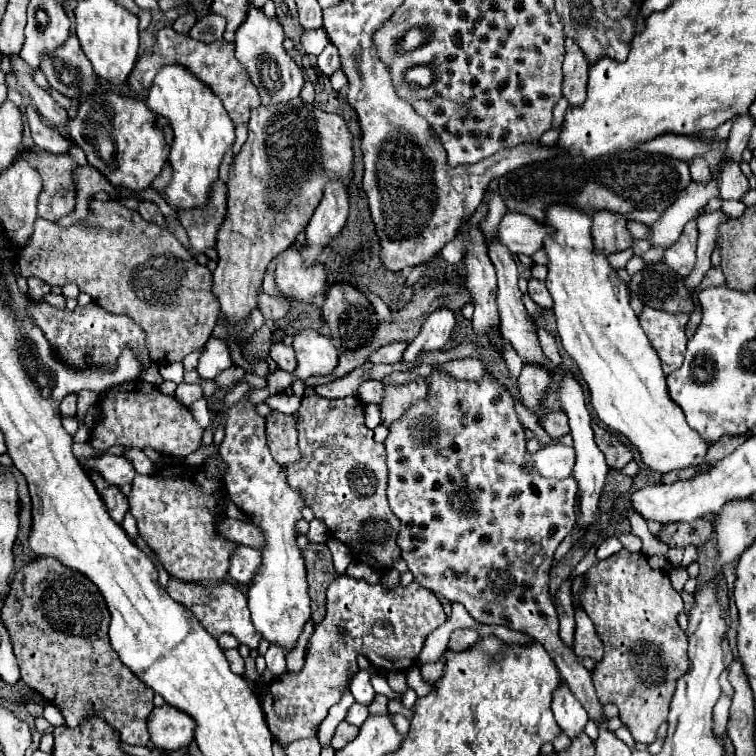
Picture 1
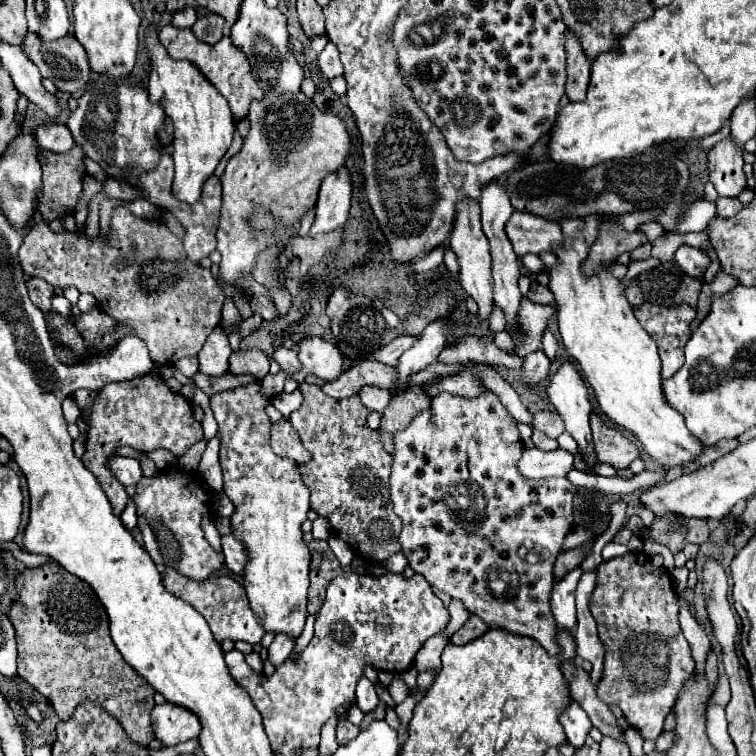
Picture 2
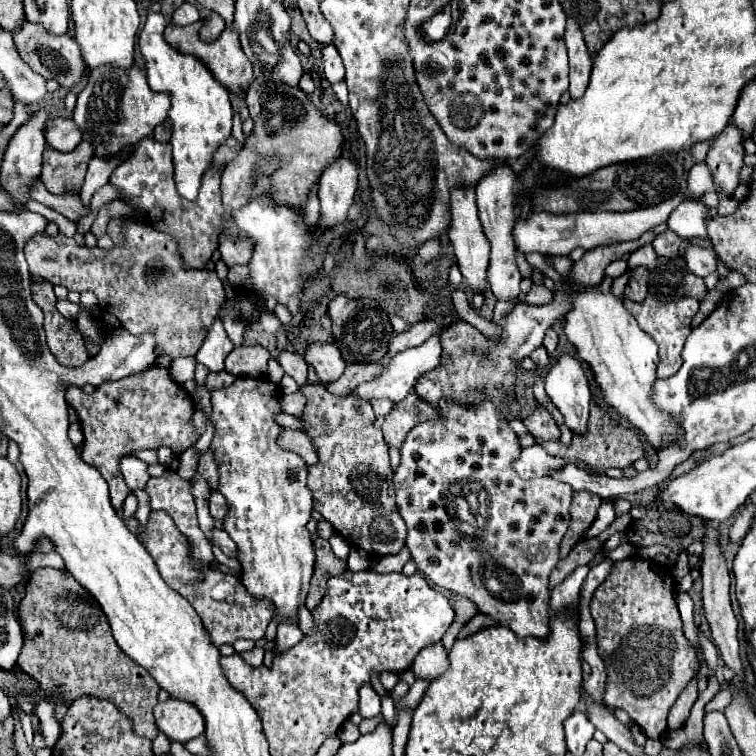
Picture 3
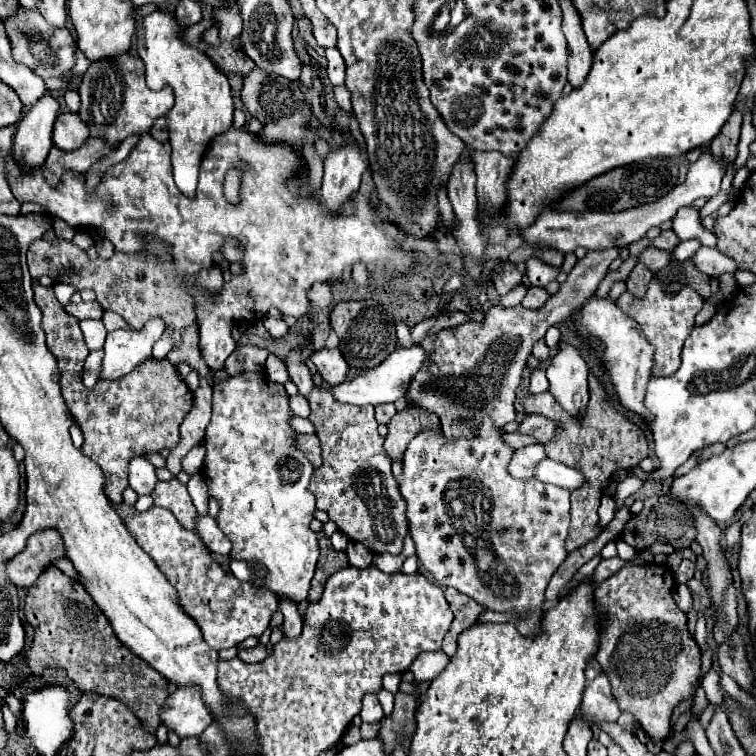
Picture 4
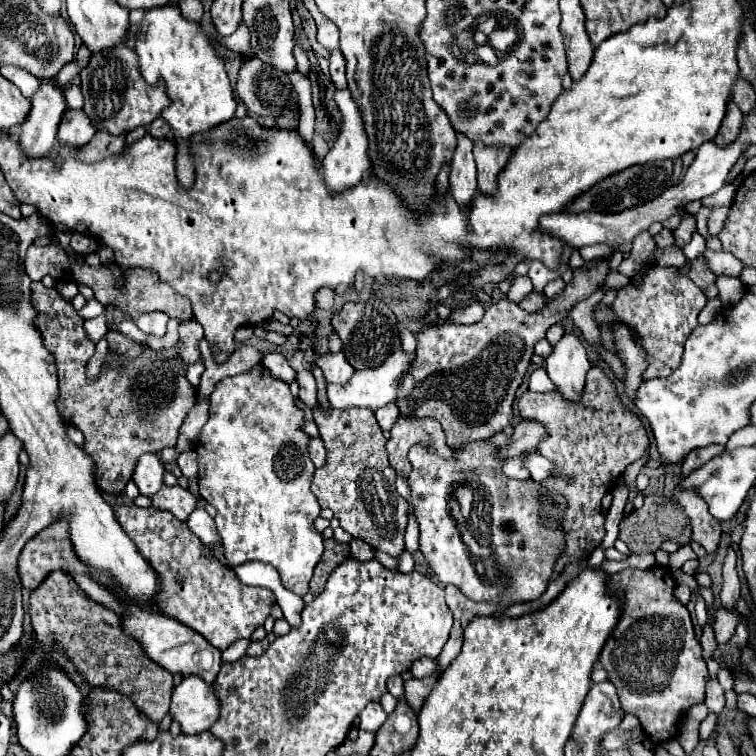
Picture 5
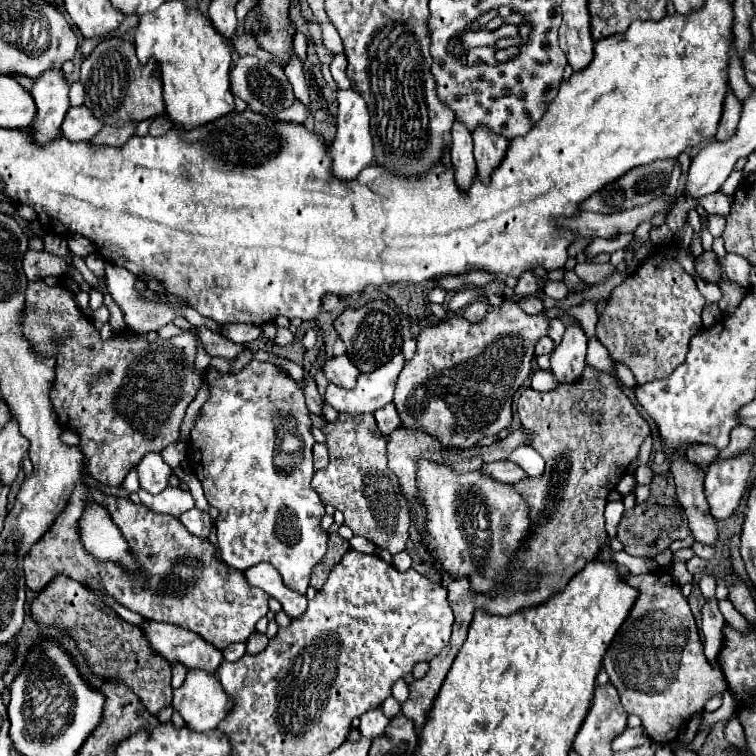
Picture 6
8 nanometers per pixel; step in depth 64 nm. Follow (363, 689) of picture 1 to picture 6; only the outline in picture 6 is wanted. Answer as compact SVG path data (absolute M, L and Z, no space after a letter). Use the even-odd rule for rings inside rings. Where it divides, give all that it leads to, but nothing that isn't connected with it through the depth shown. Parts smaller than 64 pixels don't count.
M376 708L376 710L370 710L370 712L366 712L366 714L360 716L360 726L358 728L360 728L360 732L362 732L364 738L374 740L376 736L380 736L386 730L388 722L390 720L382 714L382 710Z

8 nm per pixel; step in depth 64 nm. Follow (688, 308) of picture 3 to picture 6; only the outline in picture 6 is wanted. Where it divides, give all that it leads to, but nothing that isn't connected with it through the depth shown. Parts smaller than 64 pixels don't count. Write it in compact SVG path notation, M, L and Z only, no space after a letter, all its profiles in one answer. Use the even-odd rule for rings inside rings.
M672 240L670 244L656 246L650 258L642 266L638 266L636 272L632 272L620 286L612 290L610 300L598 318L596 338L608 348L610 358L614 362L622 362L632 370L638 384L668 378L686 360L686 352L688 352L692 336L702 330L700 314L702 314L706 300L698 292L694 278L688 276L682 264L676 260L676 254L678 254L676 240Z

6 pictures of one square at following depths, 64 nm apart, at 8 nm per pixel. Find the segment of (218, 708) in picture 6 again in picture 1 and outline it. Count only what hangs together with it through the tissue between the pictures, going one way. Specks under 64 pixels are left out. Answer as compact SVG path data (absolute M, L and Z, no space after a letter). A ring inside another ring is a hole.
M164 704L160 708L154 708L148 718L148 732L150 740L156 748L164 750L176 750L182 746L188 746L194 740L194 720L186 716L186 712Z

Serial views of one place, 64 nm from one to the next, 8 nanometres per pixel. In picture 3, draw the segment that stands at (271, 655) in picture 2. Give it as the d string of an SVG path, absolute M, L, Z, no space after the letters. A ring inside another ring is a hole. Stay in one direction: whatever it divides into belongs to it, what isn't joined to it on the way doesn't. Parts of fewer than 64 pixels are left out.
M284 620L278 626L278 636L276 636L276 646L274 646L274 654L284 652L286 648L298 644L304 638L300 626L296 624L296 620Z

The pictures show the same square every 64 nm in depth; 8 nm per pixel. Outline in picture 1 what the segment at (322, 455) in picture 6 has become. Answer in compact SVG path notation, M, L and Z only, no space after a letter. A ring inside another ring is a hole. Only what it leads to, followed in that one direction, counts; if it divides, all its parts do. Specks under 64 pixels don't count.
M272 412L272 416L266 420L266 438L270 452L278 464L290 464L300 458L294 416Z

